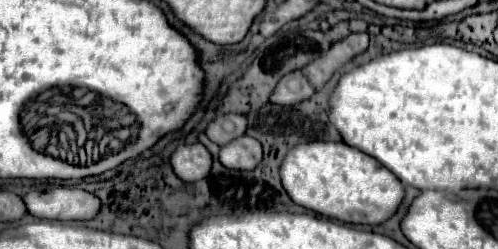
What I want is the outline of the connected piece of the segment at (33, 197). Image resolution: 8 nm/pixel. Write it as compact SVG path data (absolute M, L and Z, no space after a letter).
M66 186L28 192L22 200L32 216L46 220L90 220L100 208L100 200L94 194Z

